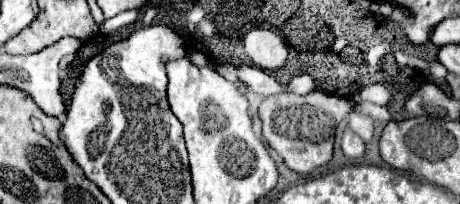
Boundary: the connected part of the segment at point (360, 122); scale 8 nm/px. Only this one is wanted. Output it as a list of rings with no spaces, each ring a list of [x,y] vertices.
[[[354,103],[352,109],[350,109],[350,113],[348,113],[348,127],[354,133],[358,133],[364,143],[368,143],[372,139],[372,125],[374,125],[374,121],[370,117],[364,117],[358,111],[358,103]]]

